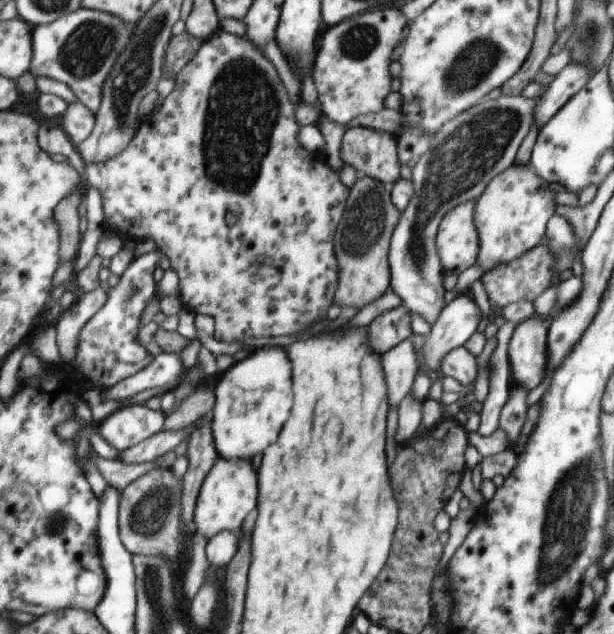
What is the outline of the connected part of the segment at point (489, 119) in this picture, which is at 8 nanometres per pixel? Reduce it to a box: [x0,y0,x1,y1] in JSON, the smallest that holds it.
[390,96,535,327]

